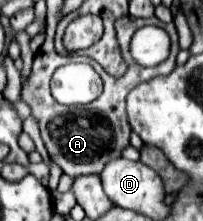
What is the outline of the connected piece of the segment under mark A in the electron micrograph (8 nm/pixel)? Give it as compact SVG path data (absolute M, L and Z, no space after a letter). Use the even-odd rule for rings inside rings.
M122 16L116 20L116 30L118 30L118 42L120 42L120 48L122 48L122 56L124 60L128 62L128 72L124 78L112 78L108 76L100 66L94 66L96 72L102 76L104 80L104 92L100 94L98 100L86 104L86 106L62 106L58 104L52 94L50 94L50 78L54 74L56 68L68 64L68 62L76 62L80 58L66 58L66 56L60 56L56 50L54 50L54 28L48 28L46 26L46 42L44 46L36 52L34 56L34 62L32 62L32 72L30 76L22 82L22 94L20 94L20 100L26 102L32 110L32 116L36 118L38 122L38 128L40 128L40 136L44 140L44 146L50 154L50 158L66 172L70 174L72 178L80 176L80 174L100 174L104 164L108 160L114 160L114 158L120 158L120 152L122 148L126 148L130 142L130 124L128 124L128 118L126 118L126 96L128 92L138 86L140 82L146 82L150 80L150 76L160 76L160 74L170 74L174 68L176 68L176 56L180 52L180 46L178 46L178 34L176 34L176 28L174 24L164 24L160 22L156 16L152 16L150 20L142 20L142 18L132 18L132 16ZM146 24L154 24L154 26L160 26L164 28L168 34L170 34L170 40L172 40L172 50L170 50L170 58L166 62L162 62L160 66L154 66L154 68L144 68L140 64L136 64L132 60L132 54L130 54L130 40L132 40L132 34L146 26Z

